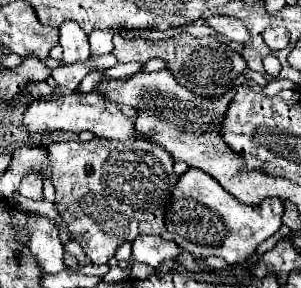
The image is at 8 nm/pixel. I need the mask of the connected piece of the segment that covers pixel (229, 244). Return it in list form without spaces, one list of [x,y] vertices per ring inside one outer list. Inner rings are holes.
[[[188,169],[174,185],[170,205],[166,209],[166,227],[172,239],[196,257],[220,257],[228,265],[240,265],[256,255],[262,241],[276,235],[282,227],[284,205],[280,197],[262,201],[260,205],[244,205],[218,185],[204,171]]]

